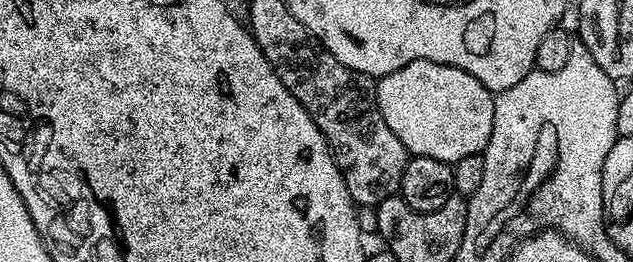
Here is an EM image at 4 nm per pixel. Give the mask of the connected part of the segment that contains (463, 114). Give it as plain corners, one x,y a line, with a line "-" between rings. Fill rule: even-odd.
426,60
407,62
407,66
380,77
376,81
375,91
377,109
383,122
387,122
391,134
395,134
399,142
403,142
410,156
439,158
443,162
455,165
463,158
484,153
487,142
491,138
491,126
495,118
494,93
490,92
487,86
483,86
479,78
467,74
467,70

